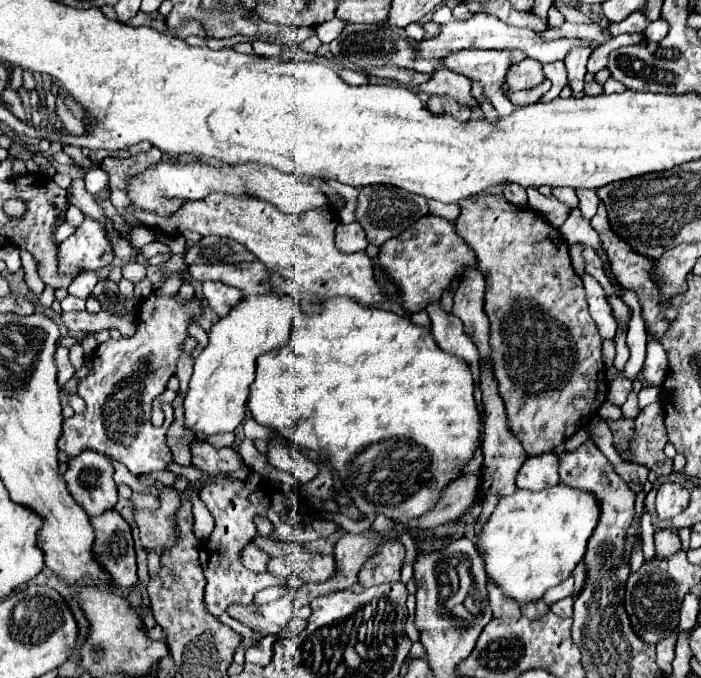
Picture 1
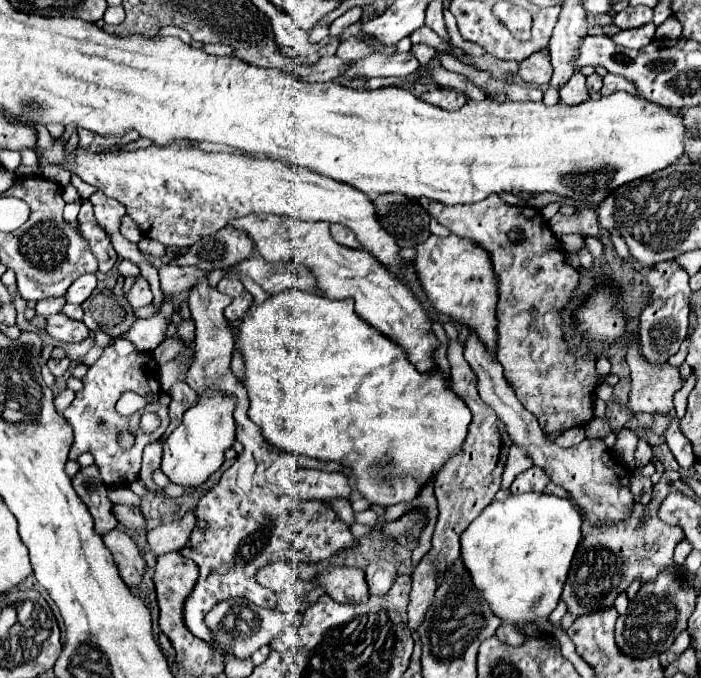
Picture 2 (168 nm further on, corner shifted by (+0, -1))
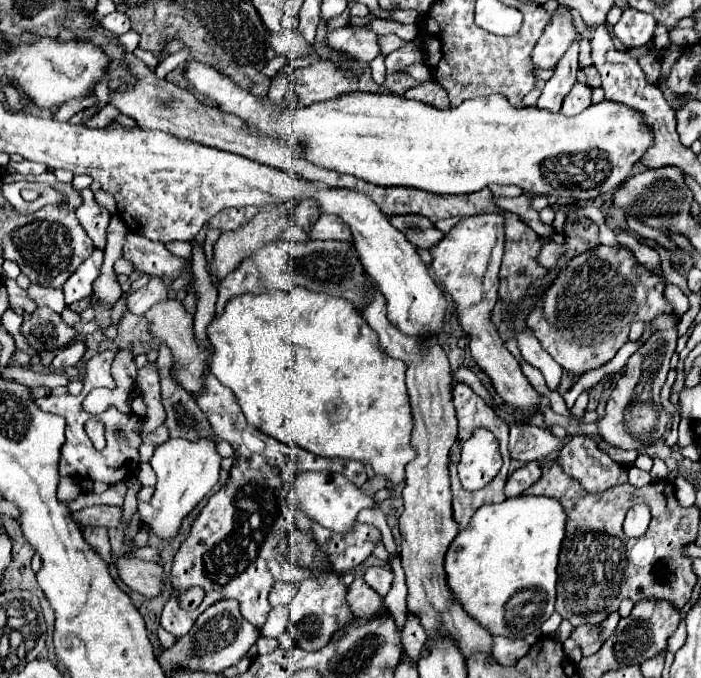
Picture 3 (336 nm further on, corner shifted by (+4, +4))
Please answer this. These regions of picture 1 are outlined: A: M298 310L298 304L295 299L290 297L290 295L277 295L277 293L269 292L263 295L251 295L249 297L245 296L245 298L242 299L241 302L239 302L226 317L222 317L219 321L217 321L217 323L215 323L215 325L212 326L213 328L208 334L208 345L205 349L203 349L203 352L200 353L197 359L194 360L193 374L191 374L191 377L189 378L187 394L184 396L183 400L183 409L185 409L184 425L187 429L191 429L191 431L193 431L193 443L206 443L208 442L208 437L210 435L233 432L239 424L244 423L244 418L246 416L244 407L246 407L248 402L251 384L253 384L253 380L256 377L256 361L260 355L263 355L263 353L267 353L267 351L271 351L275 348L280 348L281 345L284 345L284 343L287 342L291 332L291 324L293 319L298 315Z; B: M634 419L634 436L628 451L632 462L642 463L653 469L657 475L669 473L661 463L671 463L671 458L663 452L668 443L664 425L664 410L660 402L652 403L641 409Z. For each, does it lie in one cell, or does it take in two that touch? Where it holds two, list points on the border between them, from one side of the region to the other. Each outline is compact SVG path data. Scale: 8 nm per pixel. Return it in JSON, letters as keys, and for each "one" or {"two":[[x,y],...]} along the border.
{"A":"one","B":"one"}

